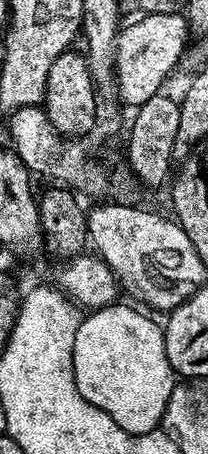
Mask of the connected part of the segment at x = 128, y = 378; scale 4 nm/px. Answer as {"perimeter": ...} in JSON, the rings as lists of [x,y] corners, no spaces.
{"perimeter":[[[113,303],[104,309],[93,309],[81,320],[78,335],[74,335],[74,383],[94,407],[106,411],[118,427],[127,433],[151,433],[161,428],[163,413],[171,392],[178,382],[177,374],[166,359],[166,343],[161,322],[151,321],[147,312],[139,313],[128,305]]]}

